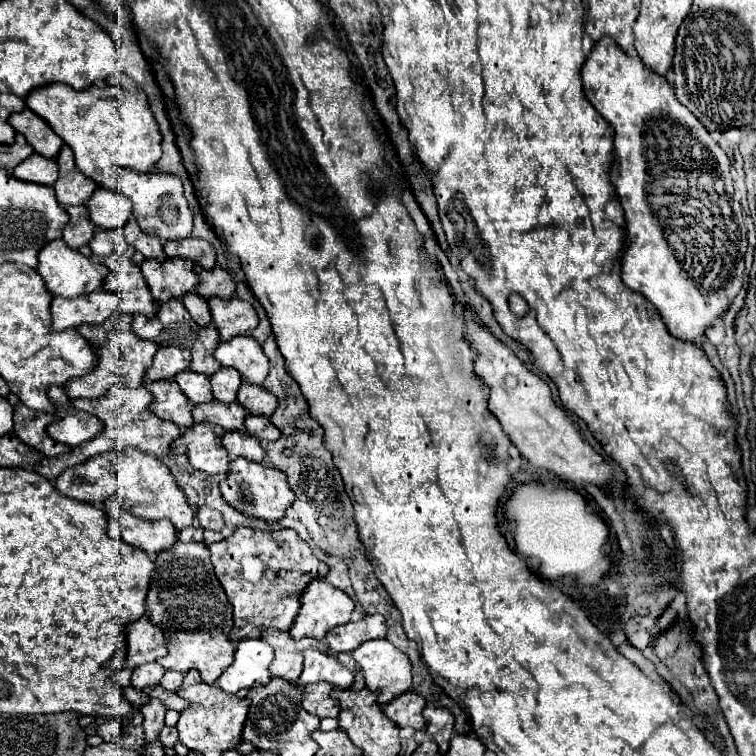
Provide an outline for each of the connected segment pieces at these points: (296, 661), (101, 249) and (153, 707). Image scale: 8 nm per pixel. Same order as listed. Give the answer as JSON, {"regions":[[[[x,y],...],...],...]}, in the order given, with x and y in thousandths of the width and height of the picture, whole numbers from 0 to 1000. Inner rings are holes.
{"regions":[[[[351,833],[345,847],[358,852],[364,860],[364,870],[356,878],[358,894],[377,897],[385,905],[393,905],[393,899],[398,894],[398,886],[401,886],[398,860],[401,857],[419,857],[419,860],[435,862],[427,849],[419,849],[414,844],[401,844],[401,847],[390,849],[382,844],[380,836],[366,836],[366,833]]],[[[163,302],[128,307],[128,310],[120,315],[118,328],[120,328],[123,339],[128,339],[128,341],[139,341],[139,339],[144,339],[147,333],[157,333],[157,336],[165,336],[168,341],[173,341],[173,336],[179,333],[176,325],[168,323],[168,317],[165,317],[165,312],[163,312]]],[[[200,923],[200,929],[187,937],[187,944],[192,950],[192,955],[189,955],[189,966],[192,966],[189,989],[194,989],[197,984],[202,984],[208,979],[208,968],[213,968],[213,963],[218,960],[216,958],[218,942],[221,942],[218,934],[208,923]]]]}

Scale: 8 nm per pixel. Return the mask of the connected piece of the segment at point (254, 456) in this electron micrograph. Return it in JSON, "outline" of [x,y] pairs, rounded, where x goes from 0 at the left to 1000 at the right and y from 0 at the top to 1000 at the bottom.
{"outline":[[[321,566],[298,571],[292,587],[306,603],[319,603],[332,611],[348,611],[351,606],[351,595],[345,593],[345,585],[332,579]]]}

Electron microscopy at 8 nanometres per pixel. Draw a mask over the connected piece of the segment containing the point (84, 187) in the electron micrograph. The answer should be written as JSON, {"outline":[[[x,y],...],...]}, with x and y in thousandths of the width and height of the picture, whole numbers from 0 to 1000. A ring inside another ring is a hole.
{"outline":[[[89,190],[78,198],[75,217],[78,217],[78,235],[70,246],[75,267],[97,272],[112,270],[112,265],[118,265],[118,259],[128,251],[128,243],[102,225],[97,214],[97,201]]]}

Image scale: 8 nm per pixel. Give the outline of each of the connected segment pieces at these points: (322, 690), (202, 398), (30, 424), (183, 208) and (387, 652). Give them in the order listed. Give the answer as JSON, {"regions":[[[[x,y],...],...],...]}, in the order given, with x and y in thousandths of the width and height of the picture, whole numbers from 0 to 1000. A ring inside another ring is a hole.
{"regions":[[[[406,905],[401,910],[401,937],[409,942],[409,944],[417,944],[422,950],[443,950],[448,944],[448,931],[446,926],[438,923],[438,913],[440,913],[440,905]]],[[[242,489],[242,492],[237,492],[231,497],[231,505],[237,508],[237,513],[250,526],[253,534],[269,534],[269,532],[279,532],[282,529],[276,500],[269,497],[269,495],[258,495],[258,492]]],[[[28,532],[20,537],[20,574],[22,574],[22,579],[30,587],[52,595],[62,606],[94,598],[94,593],[89,587],[73,585],[62,577],[61,565],[71,557],[73,550],[62,545],[41,542]]],[[[157,228],[157,249],[163,259],[176,267],[176,288],[187,299],[187,304],[197,312],[208,312],[213,317],[239,317],[247,315],[255,304],[255,283],[247,272],[242,259],[242,243],[229,230],[210,230],[210,228]],[[224,259],[224,270],[221,270]]],[[[488,847],[488,849],[478,852],[472,860],[467,860],[464,865],[480,886],[485,910],[491,915],[499,915],[499,929],[504,934],[544,910],[544,876],[541,876],[538,865],[525,860],[515,847]]]]}

